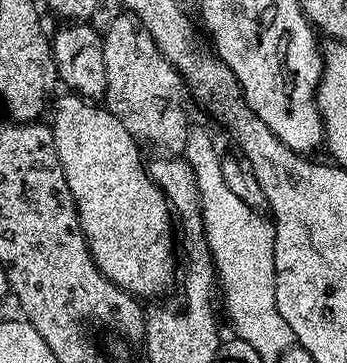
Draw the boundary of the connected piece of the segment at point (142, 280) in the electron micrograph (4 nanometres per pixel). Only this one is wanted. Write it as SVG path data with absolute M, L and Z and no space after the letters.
M58 93L52 99L51 129L55 152L59 152L59 164L63 164L63 176L73 197L77 219L89 245L93 262L104 278L111 280L120 290L141 300L160 299L175 282L175 215L169 209L169 201L166 200L165 193L149 178L146 163L141 163L142 147L131 136L131 132L123 128L121 121L108 109L82 98L80 94L64 93Z

